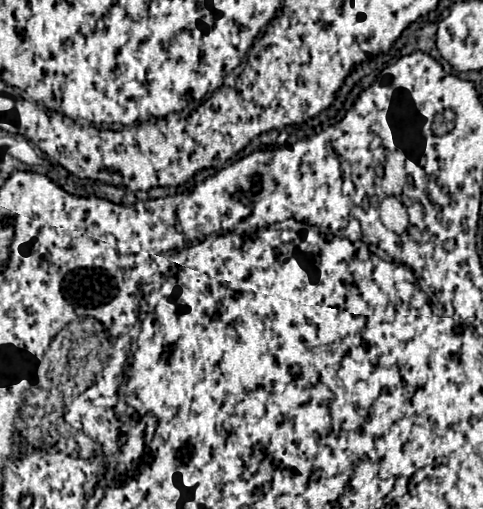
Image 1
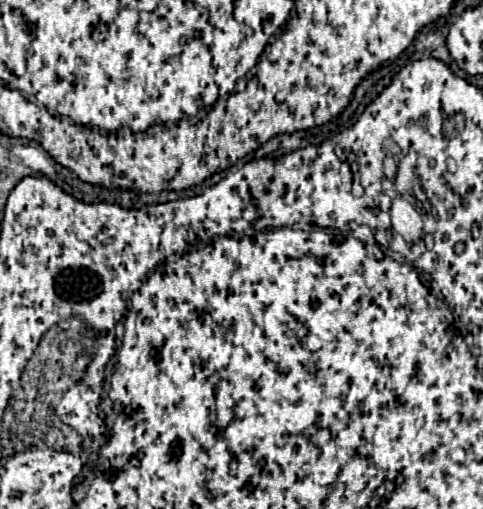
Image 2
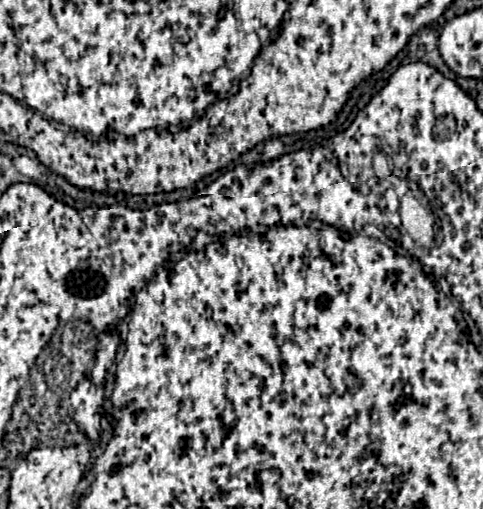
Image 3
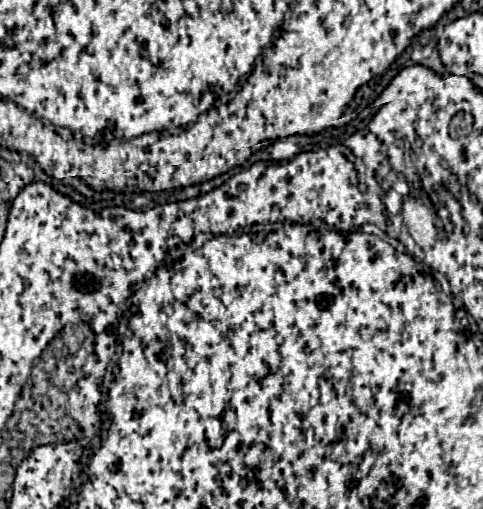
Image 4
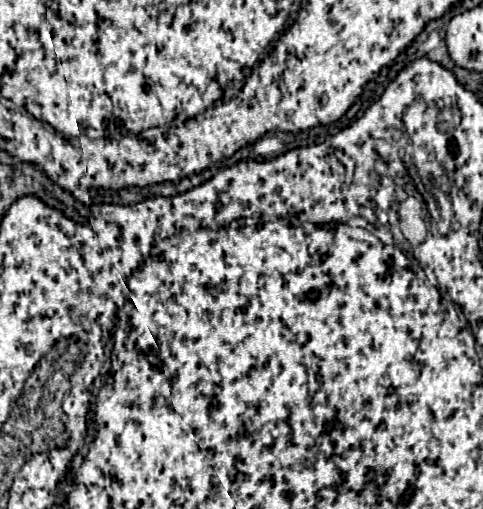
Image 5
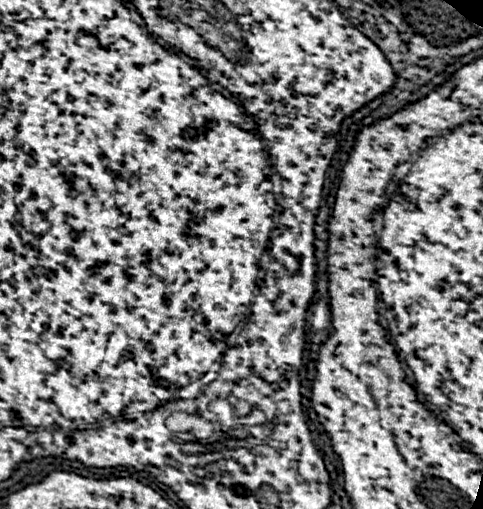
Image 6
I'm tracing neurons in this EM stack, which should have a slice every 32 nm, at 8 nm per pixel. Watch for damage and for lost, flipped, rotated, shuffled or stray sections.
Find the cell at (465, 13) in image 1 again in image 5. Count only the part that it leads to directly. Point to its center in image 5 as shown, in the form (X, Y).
(477, 41)

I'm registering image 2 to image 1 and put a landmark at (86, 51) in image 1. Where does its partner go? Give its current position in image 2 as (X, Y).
(97, 54)

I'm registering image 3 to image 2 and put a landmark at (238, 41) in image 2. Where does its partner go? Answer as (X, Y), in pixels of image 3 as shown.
(230, 43)

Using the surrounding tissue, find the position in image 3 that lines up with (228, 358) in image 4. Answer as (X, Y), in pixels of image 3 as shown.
(227, 358)

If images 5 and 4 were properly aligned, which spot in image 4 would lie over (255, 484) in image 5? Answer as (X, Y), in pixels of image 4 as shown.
(267, 490)

